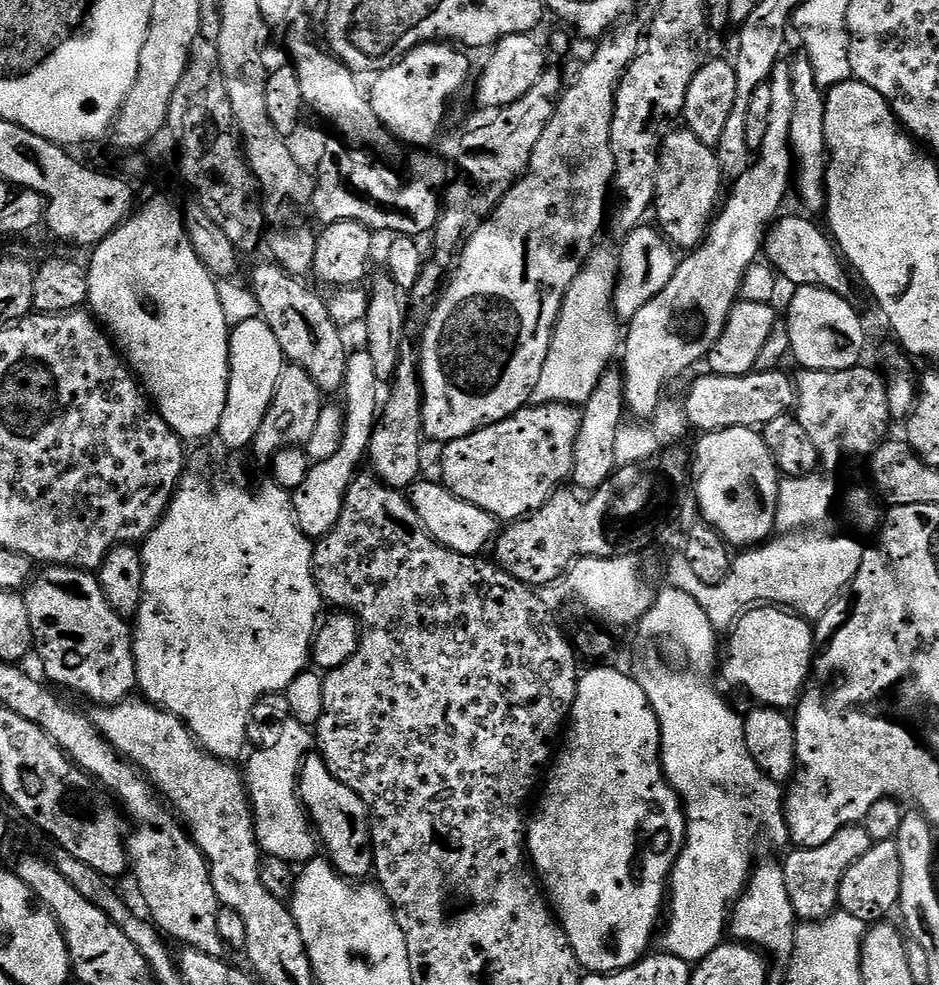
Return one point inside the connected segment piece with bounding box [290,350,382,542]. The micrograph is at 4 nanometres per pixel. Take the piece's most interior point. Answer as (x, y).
(318, 503)

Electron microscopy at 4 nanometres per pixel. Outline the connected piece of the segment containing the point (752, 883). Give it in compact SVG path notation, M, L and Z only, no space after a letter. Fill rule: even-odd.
M764 860L755 865L747 887L741 893L730 913L730 936L733 941L749 945L767 954L781 966L787 965L794 954L794 938L798 917L786 890L784 865ZM769 952L769 953L768 953ZM772 956L773 957L772 957Z

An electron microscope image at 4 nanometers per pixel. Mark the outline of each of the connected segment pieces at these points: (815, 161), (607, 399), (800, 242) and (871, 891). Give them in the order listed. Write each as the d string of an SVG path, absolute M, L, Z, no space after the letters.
M808 58L796 60L790 65L794 86L794 122L790 124L792 154L794 157L794 184L800 187L800 196L807 211L823 213L828 198L828 143L826 142L825 93L815 80L815 70Z
M609 370L602 374L594 394L583 409L582 426L575 439L574 462L571 481L584 492L593 492L604 485L617 468L616 434L626 416L624 374L620 370Z
M804 215L805 217L786 216L777 219L769 231L766 241L767 263L771 264L783 279L785 276L792 286L802 288L818 286L836 292L840 296L848 296L851 293L852 284L848 281L847 274L844 273L845 265L842 263L833 241L826 235L825 229L811 224L807 220L807 218L809 219L807 215Z
M895 840L873 842L870 850L846 870L839 890L839 911L854 914L866 926L878 924L889 919L891 912L897 911L902 890L902 854L898 854Z

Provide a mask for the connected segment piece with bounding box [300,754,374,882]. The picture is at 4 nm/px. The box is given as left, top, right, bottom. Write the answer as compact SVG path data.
M310 754L300 768L300 800L304 803L311 820L313 829L324 844L328 847L327 859L332 861L333 868L341 876L348 877L353 882L360 882L364 876L373 871L372 859L372 826L369 820L368 807L330 770L324 765L324 758L319 754Z

